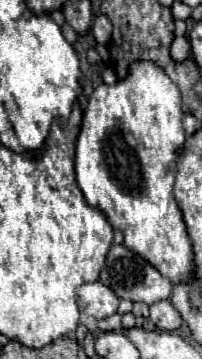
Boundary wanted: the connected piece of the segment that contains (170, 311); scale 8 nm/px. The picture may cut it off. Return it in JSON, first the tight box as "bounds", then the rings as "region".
{"bounds":[149,300,183,332],"region":[[[169,300],[155,302],[155,304],[151,306],[151,316],[149,316],[149,320],[151,320],[159,330],[167,330],[167,332],[173,332],[173,330],[177,330],[177,328],[183,324],[179,312],[171,306]]]}

